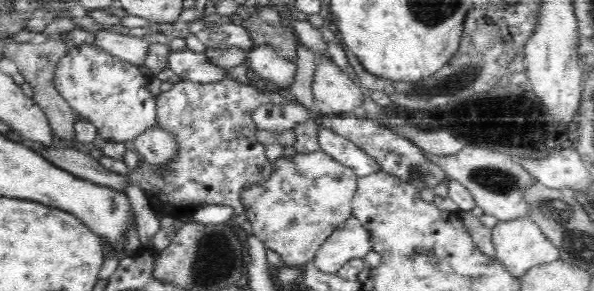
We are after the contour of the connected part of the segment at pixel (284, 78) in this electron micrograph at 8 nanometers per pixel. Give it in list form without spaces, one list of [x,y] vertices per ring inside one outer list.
[[[271,43],[254,45],[248,52],[247,65],[263,79],[274,82],[278,89],[293,81],[297,69],[295,61],[289,63]]]

